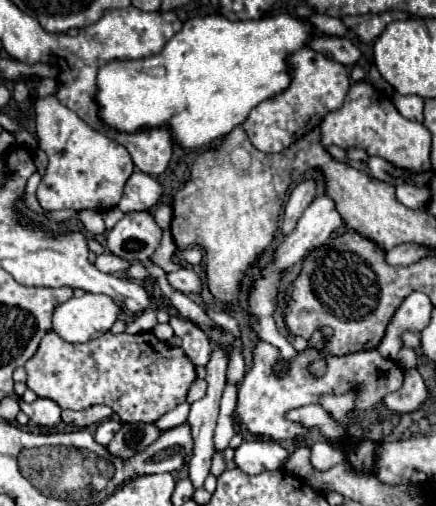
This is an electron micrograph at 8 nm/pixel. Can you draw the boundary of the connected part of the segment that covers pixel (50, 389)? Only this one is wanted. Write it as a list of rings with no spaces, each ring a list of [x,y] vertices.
[[[48,331],[42,337],[36,355],[32,359],[28,359],[24,367],[28,373],[26,385],[38,397],[52,399],[62,409],[74,409],[74,411],[88,409],[92,405],[108,405],[124,423],[138,423],[138,421],[154,423],[154,421],[158,421],[164,413],[172,411],[176,405],[186,401],[188,387],[196,379],[194,363],[186,357],[186,353],[182,349],[162,343],[160,339],[156,339],[156,335],[152,331],[138,333],[138,335],[128,335],[128,333],[114,335],[108,331],[102,337],[80,343],[80,345],[66,343],[54,331]]]

